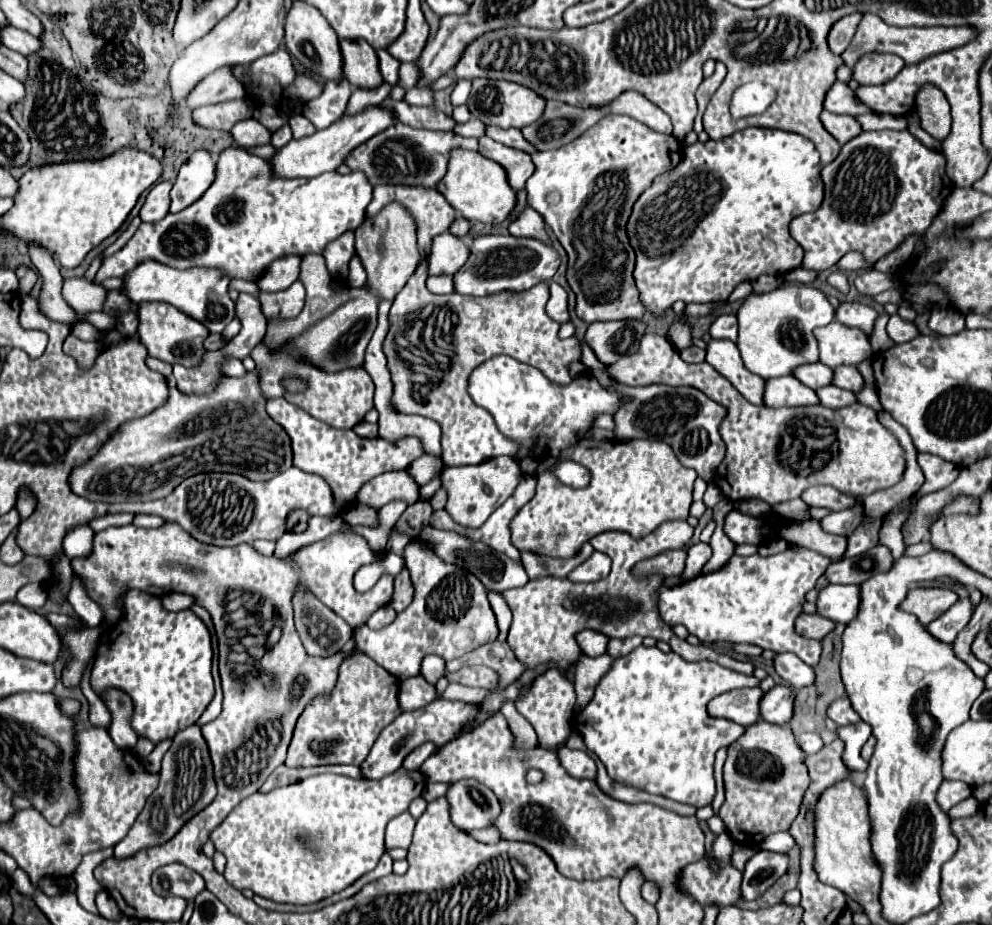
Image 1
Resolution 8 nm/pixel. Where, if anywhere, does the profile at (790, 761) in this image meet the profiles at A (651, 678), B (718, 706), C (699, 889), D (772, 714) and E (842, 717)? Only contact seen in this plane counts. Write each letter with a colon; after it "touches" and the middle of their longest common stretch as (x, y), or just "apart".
A: touches (737, 739)
B: touches (752, 723)
C: touches (730, 836)
D: touches (773, 723)
E: apart

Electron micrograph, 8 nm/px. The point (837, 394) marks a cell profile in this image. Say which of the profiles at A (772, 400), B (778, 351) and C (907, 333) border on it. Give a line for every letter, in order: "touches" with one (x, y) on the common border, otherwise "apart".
A: touches (817, 396)
B: apart
C: apart

